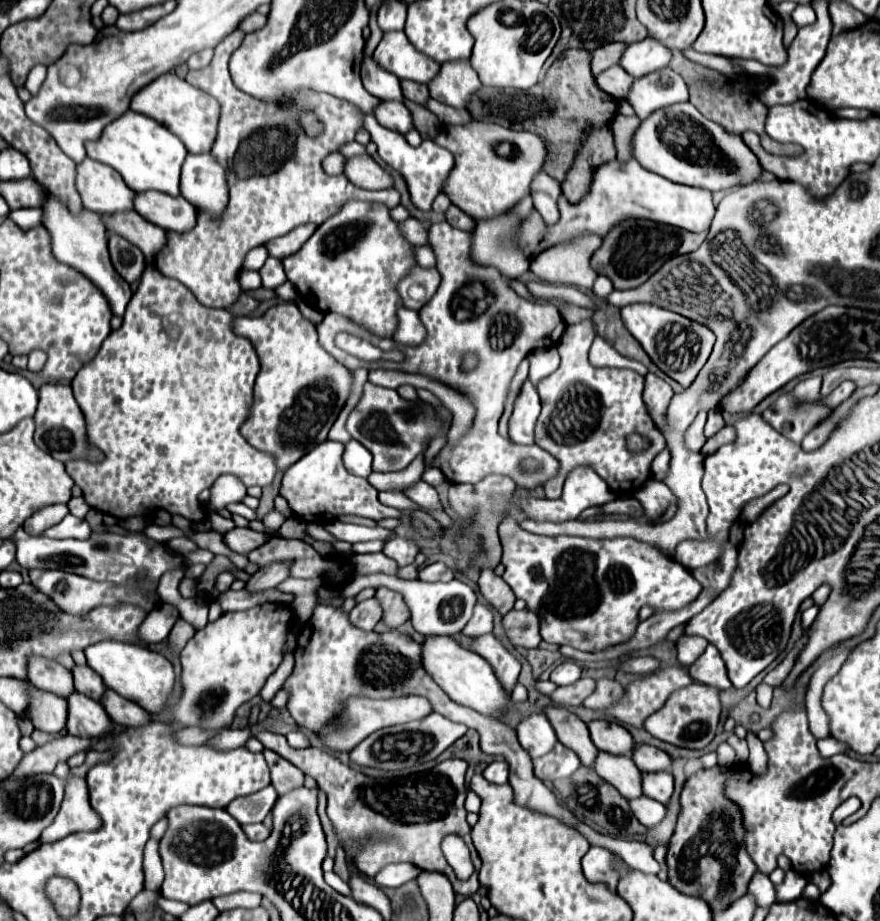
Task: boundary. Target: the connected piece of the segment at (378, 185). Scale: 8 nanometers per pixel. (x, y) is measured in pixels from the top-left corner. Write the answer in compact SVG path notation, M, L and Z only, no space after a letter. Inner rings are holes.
M367 154L345 158L343 174L347 176L349 182L365 190L385 190L391 188L393 184L391 176Z

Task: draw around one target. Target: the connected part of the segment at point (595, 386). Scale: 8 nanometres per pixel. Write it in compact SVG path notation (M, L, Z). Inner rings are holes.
M581 320L579 324L567 326L557 350L561 356L561 364L559 368L543 378L537 384L539 396L541 396L541 414L537 418L535 424L535 444L541 446L543 450L547 450L551 456L555 456L561 462L561 472L557 474L557 478L549 480L543 488L547 498L559 498L562 494L563 482L567 478L567 474L577 468L577 466L589 466L593 470L597 470L597 474L609 484L609 488L617 494L635 494L651 476L651 462L653 458L665 448L665 438L663 434L655 428L651 416L647 414L647 408L643 404L643 376L639 376L633 370L621 370L621 368L595 368L589 364L587 360L587 352L589 352L589 338L595 338L595 326L591 320ZM631 434L643 434L643 438L649 438L649 446L645 450L633 452L627 448L627 436Z

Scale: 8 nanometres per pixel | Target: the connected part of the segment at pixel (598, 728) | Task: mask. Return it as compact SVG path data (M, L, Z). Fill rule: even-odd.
M593 720L587 724L591 732L591 740L597 746L597 750L609 752L609 754L631 754L635 740L631 734L617 722L607 720Z

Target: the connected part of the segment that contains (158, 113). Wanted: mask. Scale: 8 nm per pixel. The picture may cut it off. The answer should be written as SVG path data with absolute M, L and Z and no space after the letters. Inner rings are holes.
M167 72L159 76L155 82L147 84L135 98L131 98L131 110L141 112L165 128L169 128L187 148L189 154L209 152L217 138L217 122L219 122L219 102L213 96L193 88L185 80L181 80L175 72Z

